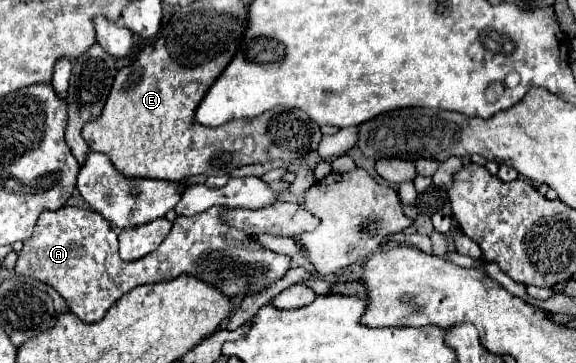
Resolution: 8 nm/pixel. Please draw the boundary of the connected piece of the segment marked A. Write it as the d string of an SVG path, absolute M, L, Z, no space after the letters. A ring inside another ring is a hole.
M214 205L204 213L192 217L176 217L168 237L160 247L140 261L122 261L118 257L118 237L106 219L94 215L90 209L62 207L60 211L42 211L34 227L34 235L24 241L18 253L16 273L54 287L84 323L98 323L108 307L124 293L138 285L170 281L176 275L192 275L210 287L216 287L230 299L242 295L256 295L282 279L290 269L288 255L274 255L274 261L262 263L264 257L254 253L268 253L260 243L252 241L240 229L222 221L224 207Z

